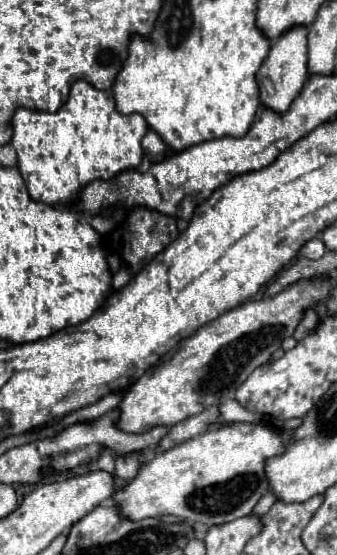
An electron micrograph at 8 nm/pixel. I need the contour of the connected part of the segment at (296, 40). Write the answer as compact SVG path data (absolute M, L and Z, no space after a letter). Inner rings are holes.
M293 26L285 30L277 40L271 42L271 52L265 58L261 70L257 72L257 84L261 92L261 102L265 106L273 106L273 110L287 110L289 102L297 98L301 86L307 78L307 26ZM271 80L271 90L269 90Z

